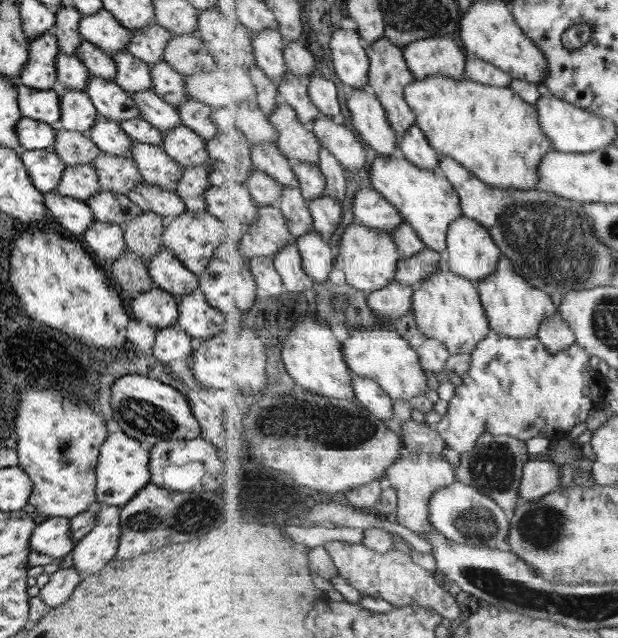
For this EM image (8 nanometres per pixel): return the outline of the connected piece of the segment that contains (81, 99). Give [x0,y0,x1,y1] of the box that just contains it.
[55,86,98,135]

